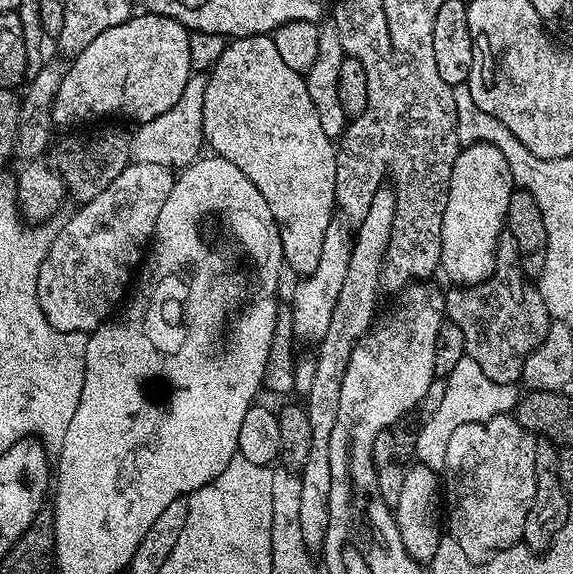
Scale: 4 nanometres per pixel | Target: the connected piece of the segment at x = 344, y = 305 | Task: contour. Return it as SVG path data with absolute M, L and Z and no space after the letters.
M380 189L375 202L365 212L357 226L349 256L349 269L345 271L345 281L341 283L341 293L337 296L337 305L333 308L333 320L323 338L318 339L319 355L315 358L315 371L311 374L311 387L307 390L305 405L309 416L309 425L313 440L309 456L299 474L301 480L301 536L312 552L323 549L325 532L329 528L329 436L333 424L337 424L337 407L341 405L341 384L345 380L345 368L349 368L349 356L361 340L361 336L370 330L377 318L375 305L379 302L379 278L384 277L383 264L387 257L387 245L391 239L391 228L395 219L395 196L390 189Z

